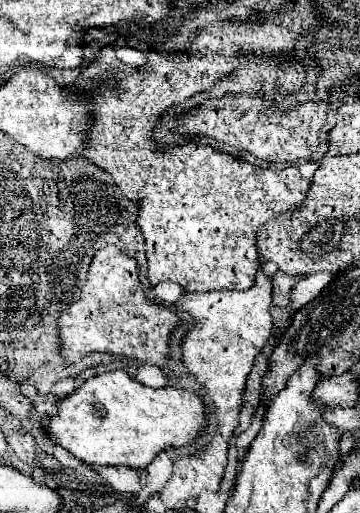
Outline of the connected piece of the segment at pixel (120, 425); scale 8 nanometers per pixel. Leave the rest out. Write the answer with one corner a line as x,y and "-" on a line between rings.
114,371
88,379
76,393
64,397
58,403
58,415
50,419
50,435
86,465
126,465
134,469
146,469
146,465
152,463
160,451
166,451
168,447
190,445
196,437
204,435
206,425
206,407
200,395
176,387
152,389
130,379
124,371

